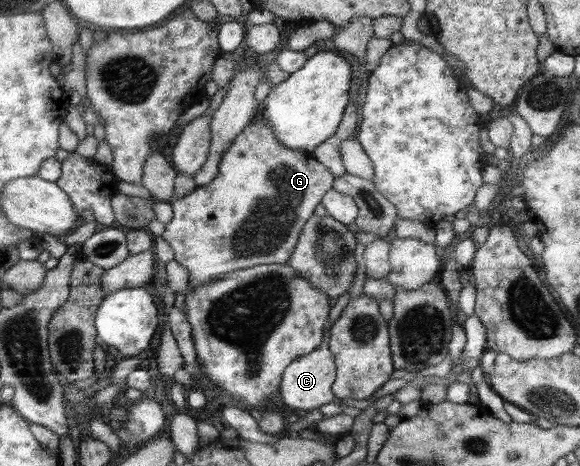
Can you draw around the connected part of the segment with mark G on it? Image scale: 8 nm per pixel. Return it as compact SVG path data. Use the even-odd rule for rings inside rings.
M257 113L253 118L253 121L240 132L234 141L222 152L222 157L220 158L220 164L218 164L218 173L215 175L215 179L205 187L196 187L192 193L188 193L182 199L174 200L171 203L173 209L173 216L170 223L167 223L164 227L164 233L160 236L161 239L167 241L172 249L174 250L174 259L188 269L189 271L189 282L188 291L194 290L208 282L220 280L220 278L225 277L226 274L230 272L246 269L249 267L254 267L262 264L286 264L290 259L292 252L294 251L295 245L297 244L301 229L304 224L312 215L314 215L314 210L316 205L322 201L323 196L330 190L333 189L333 182L335 178L332 173L322 165L316 158L311 154L304 153L304 151L292 151L284 145L280 145L274 137L274 133L267 127L267 124L263 121L261 116Z

